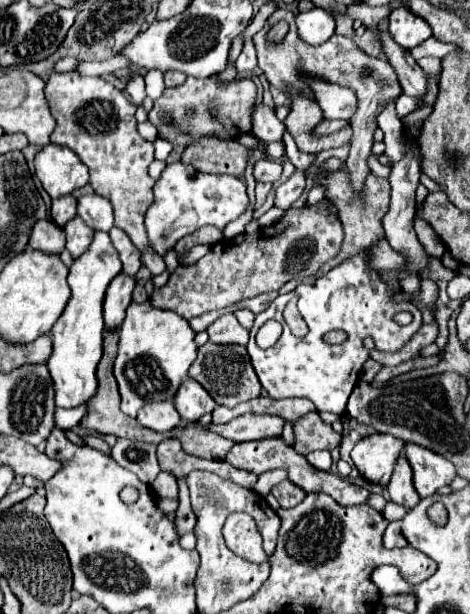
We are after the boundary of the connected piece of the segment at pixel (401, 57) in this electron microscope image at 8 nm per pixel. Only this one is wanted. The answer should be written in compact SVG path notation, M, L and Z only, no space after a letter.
M380 32L380 42L382 42L382 50L386 52L388 60L398 70L398 80L404 86L402 88L404 94L416 98L418 104L422 104L422 98L426 94L426 74L424 74L424 70L418 66L418 62L410 56L408 50L398 46L390 38L388 32Z

